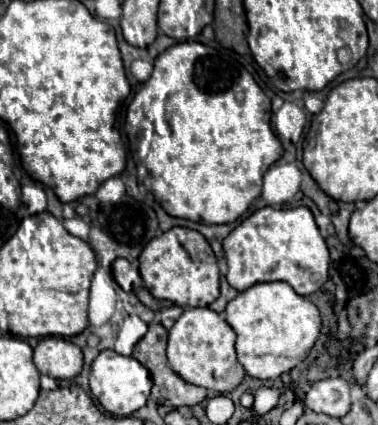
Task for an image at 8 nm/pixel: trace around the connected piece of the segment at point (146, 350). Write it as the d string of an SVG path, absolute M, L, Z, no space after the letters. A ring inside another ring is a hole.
M150 323L148 325L148 333L140 339L140 343L136 345L132 357L138 359L152 375L152 381L154 381L154 387L151 389L151 398L154 399L159 405L168 405L168 407L179 408L182 406L194 406L198 403L202 403L206 399L206 389L204 387L196 387L196 385L190 385L186 383L184 379L180 379L168 365L166 361L166 351L164 351L164 345L166 345L166 339L168 339L168 331L160 325L160 323Z

